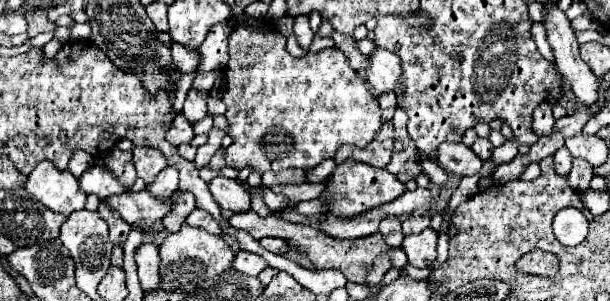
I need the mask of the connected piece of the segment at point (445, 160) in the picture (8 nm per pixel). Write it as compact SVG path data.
M444 142L436 152L438 164L456 176L474 176L482 168L482 160L462 142Z

